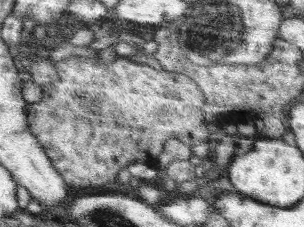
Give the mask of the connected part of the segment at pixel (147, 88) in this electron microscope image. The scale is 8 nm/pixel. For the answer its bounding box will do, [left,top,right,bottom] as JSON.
[27,56,210,191]

